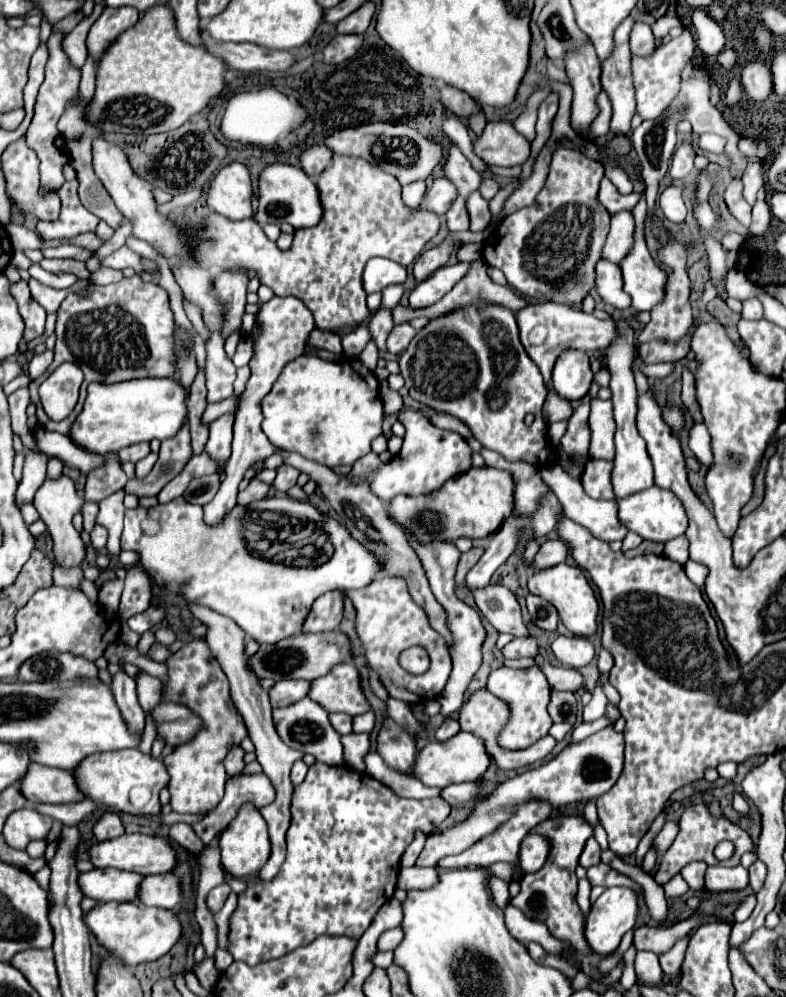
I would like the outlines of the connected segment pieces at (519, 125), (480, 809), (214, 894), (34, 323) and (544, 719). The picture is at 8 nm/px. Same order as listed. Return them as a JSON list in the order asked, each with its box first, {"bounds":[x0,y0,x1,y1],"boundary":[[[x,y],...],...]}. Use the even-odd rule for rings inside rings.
[{"bounds":[513,85,549,141],"boundary":[[[543,85],[541,91],[533,93],[527,101],[527,109],[513,122],[513,127],[527,139],[533,141],[536,136],[535,125],[537,121],[537,111],[539,108],[539,101],[543,101],[549,95],[549,85]]]},{"bounds":[417,727,625,867],"boundary":[[[605,727],[605,729],[597,731],[595,735],[591,735],[589,739],[581,741],[581,743],[567,745],[553,759],[543,761],[541,765],[537,765],[533,769],[527,769],[527,771],[507,779],[505,783],[497,785],[495,791],[491,791],[489,795],[483,795],[475,803],[475,807],[471,809],[467,819],[463,819],[461,823],[455,823],[451,827],[445,827],[439,833],[429,835],[421,855],[417,859],[417,865],[419,867],[435,867],[439,859],[465,851],[467,847],[477,843],[481,837],[493,833],[503,821],[507,821],[511,817],[511,813],[513,813],[513,805],[523,803],[527,799],[549,801],[557,811],[563,805],[583,803],[583,801],[597,799],[597,797],[605,795],[621,775],[621,769],[623,769],[623,745],[625,745],[623,735],[617,733],[613,727]]]},{"bounds":[207,885,231,913],"boundary":[[[219,885],[219,887],[211,889],[209,895],[207,895],[207,907],[209,907],[209,911],[213,911],[213,913],[219,911],[223,907],[223,903],[225,903],[225,899],[227,899],[229,893],[231,893],[229,885]]]},{"bounds":[9,281,47,341],"boundary":[[[27,281],[11,283],[9,291],[15,297],[15,301],[19,305],[19,313],[23,317],[25,325],[27,325],[25,327],[27,341],[33,341],[33,339],[41,337],[43,331],[45,331],[45,317],[47,317],[47,313],[37,301],[33,301],[33,297],[29,293],[29,287],[27,287]]]},{"bounds":[487,667,553,749],"boundary":[[[499,667],[497,671],[489,673],[487,679],[487,691],[497,695],[497,699],[505,701],[511,711],[511,719],[507,725],[501,729],[497,741],[503,749],[525,749],[545,737],[553,725],[547,705],[549,705],[549,693],[551,687],[547,683],[547,677],[543,675],[541,669],[530,667],[526,669],[511,669],[511,667]]]}]

